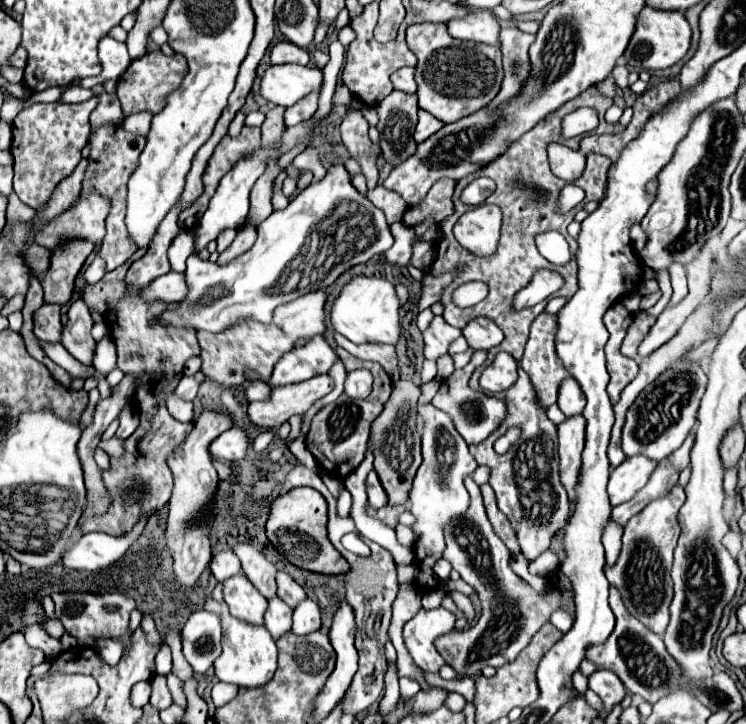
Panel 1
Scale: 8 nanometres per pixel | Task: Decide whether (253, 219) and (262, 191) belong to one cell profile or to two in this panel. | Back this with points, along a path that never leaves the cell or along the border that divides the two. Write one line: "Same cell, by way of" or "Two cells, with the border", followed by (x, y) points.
Same cell, by way of (261, 205)

